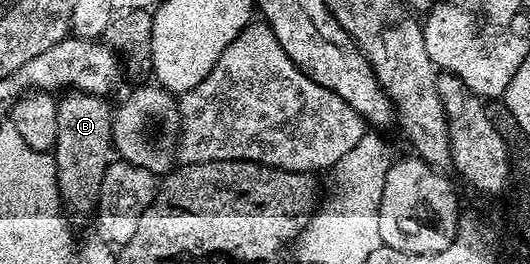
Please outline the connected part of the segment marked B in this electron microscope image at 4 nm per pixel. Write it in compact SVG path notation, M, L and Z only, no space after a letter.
M70 91L63 97L66 98L57 102L56 143L52 150L54 177L58 180L58 196L61 204L71 214L93 214L98 204L104 171L112 160L112 105L106 102L105 96L97 93Z

